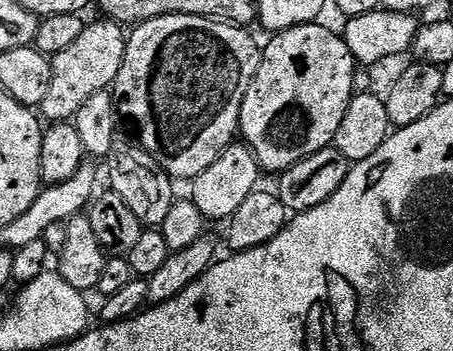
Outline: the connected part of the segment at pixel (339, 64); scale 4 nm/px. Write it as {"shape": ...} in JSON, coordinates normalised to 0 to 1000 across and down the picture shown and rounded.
{"shape":[[[704,68],[651,71],[600,103],[607,108],[592,123],[581,177],[536,276],[536,313],[523,322],[523,356],[545,356],[545,379],[554,379],[554,390],[598,390],[598,402],[616,390],[616,413],[634,413],[634,436],[658,453],[660,436],[689,447],[737,405],[740,370],[779,279],[775,251],[784,242],[788,179],[768,148],[755,103],[746,91],[728,94]]]}

